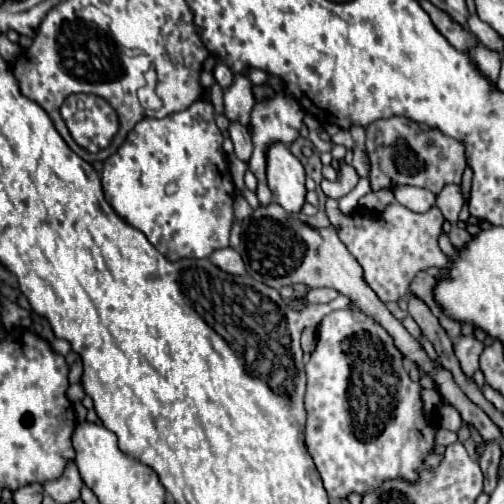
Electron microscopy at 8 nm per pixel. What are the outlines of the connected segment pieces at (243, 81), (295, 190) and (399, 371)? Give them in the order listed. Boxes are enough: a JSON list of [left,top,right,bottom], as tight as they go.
[[224,74,256,126],[266,144,306,214],[304,308,434,502]]

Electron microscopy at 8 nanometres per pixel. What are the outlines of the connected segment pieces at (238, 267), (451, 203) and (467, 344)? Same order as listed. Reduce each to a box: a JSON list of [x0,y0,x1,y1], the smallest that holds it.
[[210,246,246,276],[436,184,464,224],[454,334,484,376]]

